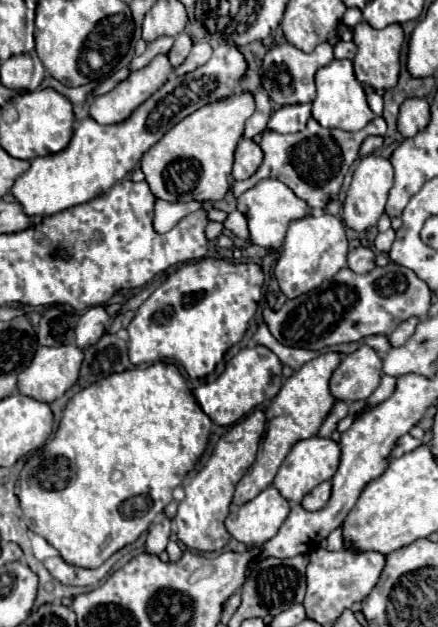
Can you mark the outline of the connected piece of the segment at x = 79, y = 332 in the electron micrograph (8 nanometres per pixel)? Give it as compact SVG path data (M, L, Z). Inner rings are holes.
M101 305L87 309L75 327L77 345L83 349L83 347L89 347L91 343L97 343L101 339L101 335L105 333L107 321L109 321L109 315L105 313L105 309Z

